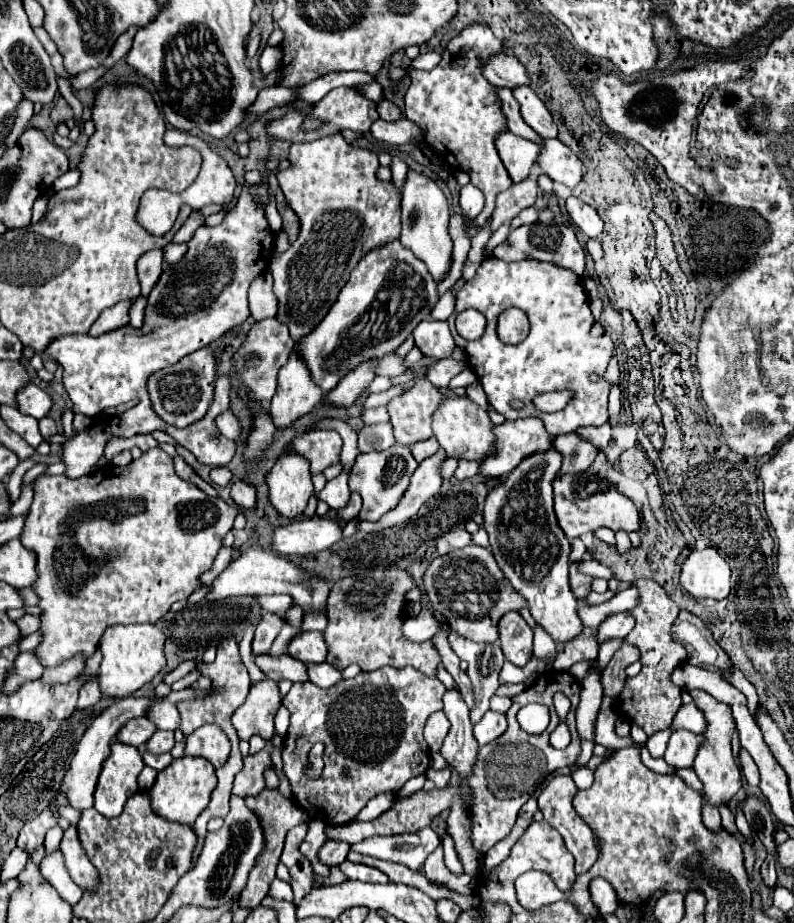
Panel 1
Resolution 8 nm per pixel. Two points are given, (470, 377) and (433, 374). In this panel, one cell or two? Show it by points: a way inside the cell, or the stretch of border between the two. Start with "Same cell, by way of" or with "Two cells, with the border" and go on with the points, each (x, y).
Two cells, with the border (447, 387), (449, 385), (449, 382), (454, 377), (456, 377), (457, 375), (459, 375), (464, 370), (467, 369), (467, 366)

